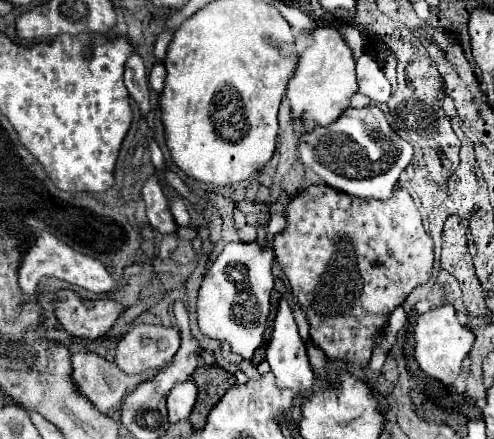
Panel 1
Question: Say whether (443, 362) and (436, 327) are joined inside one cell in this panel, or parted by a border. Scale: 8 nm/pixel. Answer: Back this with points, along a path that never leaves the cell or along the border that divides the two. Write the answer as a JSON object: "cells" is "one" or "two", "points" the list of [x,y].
{"cells":"one","points":[[449,344]]}

